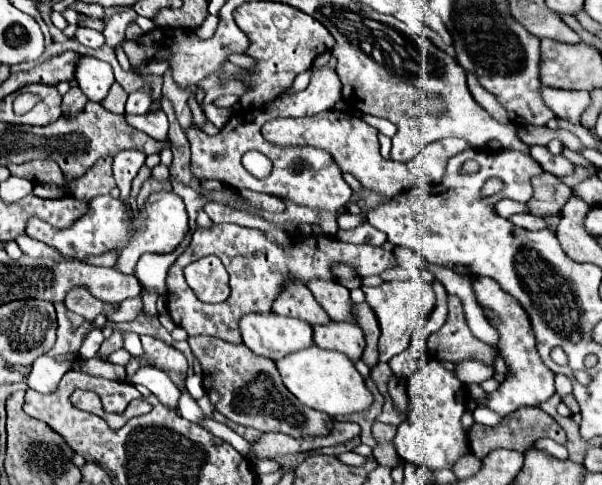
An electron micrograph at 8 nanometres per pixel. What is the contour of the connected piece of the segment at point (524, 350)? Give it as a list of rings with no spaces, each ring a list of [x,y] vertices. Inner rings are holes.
[[[475,276],[471,284],[473,284],[479,306],[483,310],[489,310],[499,322],[497,324],[497,332],[499,332],[497,348],[506,365],[509,366],[509,374],[505,380],[496,391],[486,394],[483,404],[504,417],[521,406],[539,406],[541,402],[549,400],[555,394],[555,386],[553,386],[555,374],[541,362],[537,354],[537,342],[533,336],[533,328],[529,326],[529,314],[521,308],[521,304],[517,304],[517,300],[513,300],[513,296],[503,292],[501,286],[493,278]]]

